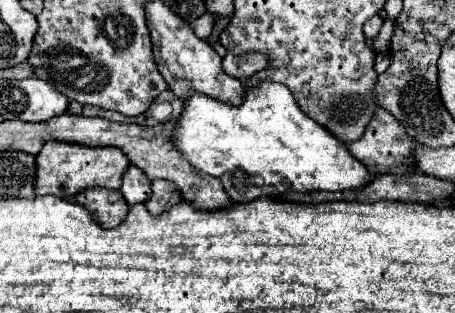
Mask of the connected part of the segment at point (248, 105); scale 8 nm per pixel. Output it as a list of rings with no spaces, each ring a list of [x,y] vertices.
[[[261,82],[257,88],[245,88],[241,106],[231,106],[203,94],[193,94],[185,100],[183,114],[177,120],[173,134],[175,146],[199,170],[221,180],[225,192],[233,202],[253,202],[261,196],[283,196],[289,192],[315,192],[315,190],[357,190],[369,180],[369,170],[353,156],[347,154],[345,144],[331,136],[323,126],[301,112],[287,86],[275,82]]]

